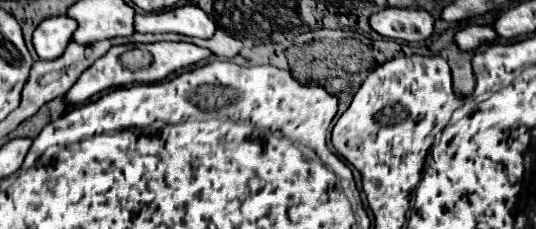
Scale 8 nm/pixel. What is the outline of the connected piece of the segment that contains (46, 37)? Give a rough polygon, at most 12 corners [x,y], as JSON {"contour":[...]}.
{"contour":[[67,16],[47,18],[33,32],[41,60],[61,56],[77,24]]}

